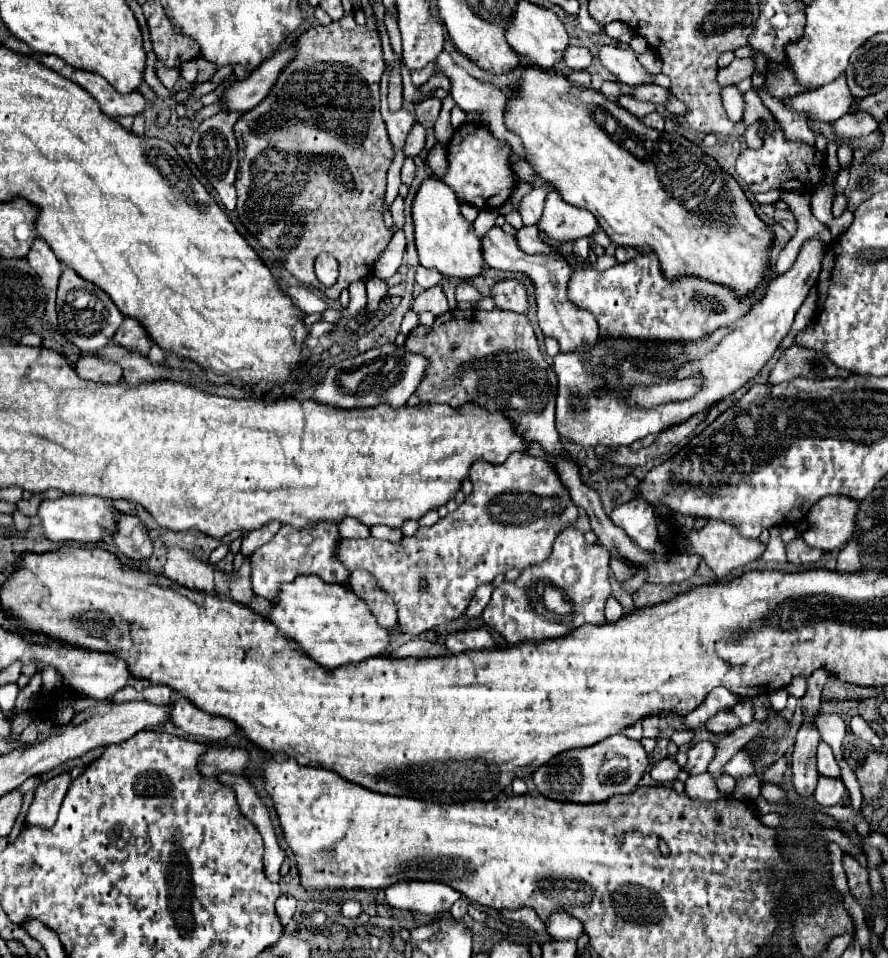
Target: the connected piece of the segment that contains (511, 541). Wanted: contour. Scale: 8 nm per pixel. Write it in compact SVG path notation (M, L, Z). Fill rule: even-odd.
M512 453L500 465L476 461L470 471L470 481L474 491L454 513L446 515L446 519L440 519L432 527L420 527L414 537L404 537L402 543L388 543L366 537L344 539L338 545L336 555L350 571L354 567L370 571L378 579L380 587L392 595L398 607L398 625L404 633L420 635L460 617L474 597L478 585L490 583L498 573L506 573L512 567L524 571L526 567L544 561L552 551L556 535L568 525L574 525L578 519L578 507L570 499L568 489L562 485L556 471L542 459L524 453ZM420 579L428 581L426 589L420 589Z

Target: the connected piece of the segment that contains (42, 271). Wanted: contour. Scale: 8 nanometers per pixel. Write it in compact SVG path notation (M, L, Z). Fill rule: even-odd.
M42 239L34 241L34 245L28 253L28 263L32 265L32 269L42 279L42 287L46 291L46 317L48 317L50 325L56 329L58 327L58 321L56 321L56 287L58 287L58 279L62 273L62 263L56 259L56 255L48 247L48 243L44 243Z

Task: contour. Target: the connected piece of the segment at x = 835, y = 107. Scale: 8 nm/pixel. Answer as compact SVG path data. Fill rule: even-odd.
M836 77L832 85L822 85L802 95L788 97L788 105L806 112L811 119L832 123L850 111L852 95L846 85L846 77Z

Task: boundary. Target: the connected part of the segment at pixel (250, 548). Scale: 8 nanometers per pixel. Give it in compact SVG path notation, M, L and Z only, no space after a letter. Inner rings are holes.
M272 521L272 523L268 523L268 525L264 525L262 529L250 531L250 533L244 537L244 541L242 541L242 555L244 555L244 557L250 557L258 547L262 547L266 541L270 541L278 529L280 529L280 523Z

